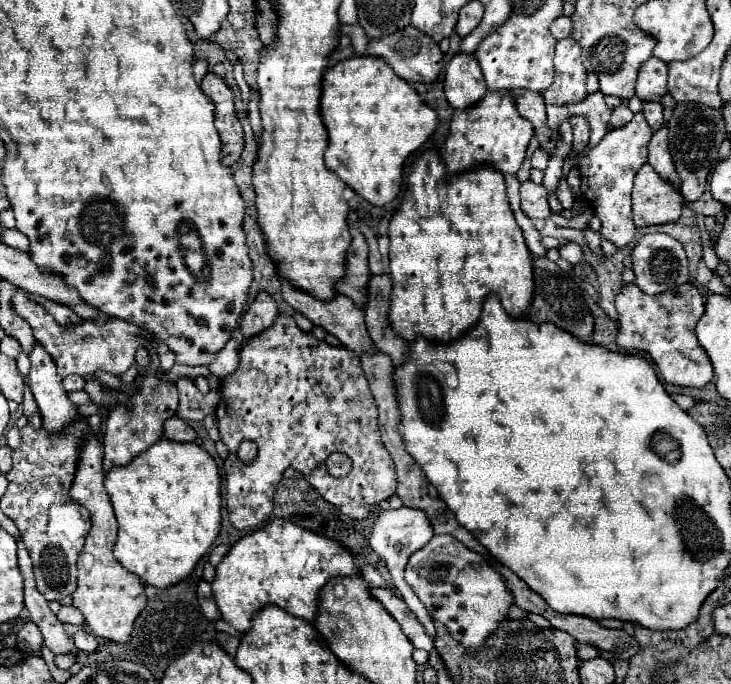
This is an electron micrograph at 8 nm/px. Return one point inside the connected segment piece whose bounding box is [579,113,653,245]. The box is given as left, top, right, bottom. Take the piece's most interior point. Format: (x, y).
(607, 171)

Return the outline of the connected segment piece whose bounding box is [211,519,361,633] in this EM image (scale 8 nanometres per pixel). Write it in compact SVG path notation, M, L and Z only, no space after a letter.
M273 519L233 545L217 565L211 589L221 617L237 631L247 633L251 629L253 615L265 605L277 605L287 613L313 623L319 593L325 583L333 577L355 575L361 575L361 571L353 563L349 549L289 520Z

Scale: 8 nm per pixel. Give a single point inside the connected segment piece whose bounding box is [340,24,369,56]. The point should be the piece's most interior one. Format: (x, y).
(358, 38)

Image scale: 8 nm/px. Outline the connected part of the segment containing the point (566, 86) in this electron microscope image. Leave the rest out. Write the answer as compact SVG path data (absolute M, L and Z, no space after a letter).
M571 37L557 41L555 49L555 81L545 91L545 101L555 105L579 103L587 97L587 71L581 63L581 47Z

